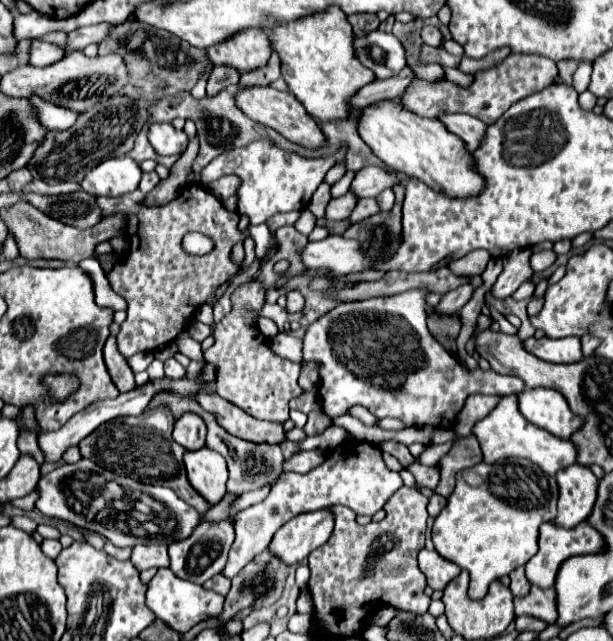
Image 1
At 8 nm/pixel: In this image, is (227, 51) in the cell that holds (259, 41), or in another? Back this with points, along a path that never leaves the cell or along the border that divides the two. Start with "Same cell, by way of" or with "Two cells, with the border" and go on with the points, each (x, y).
Same cell, by way of (243, 48)

